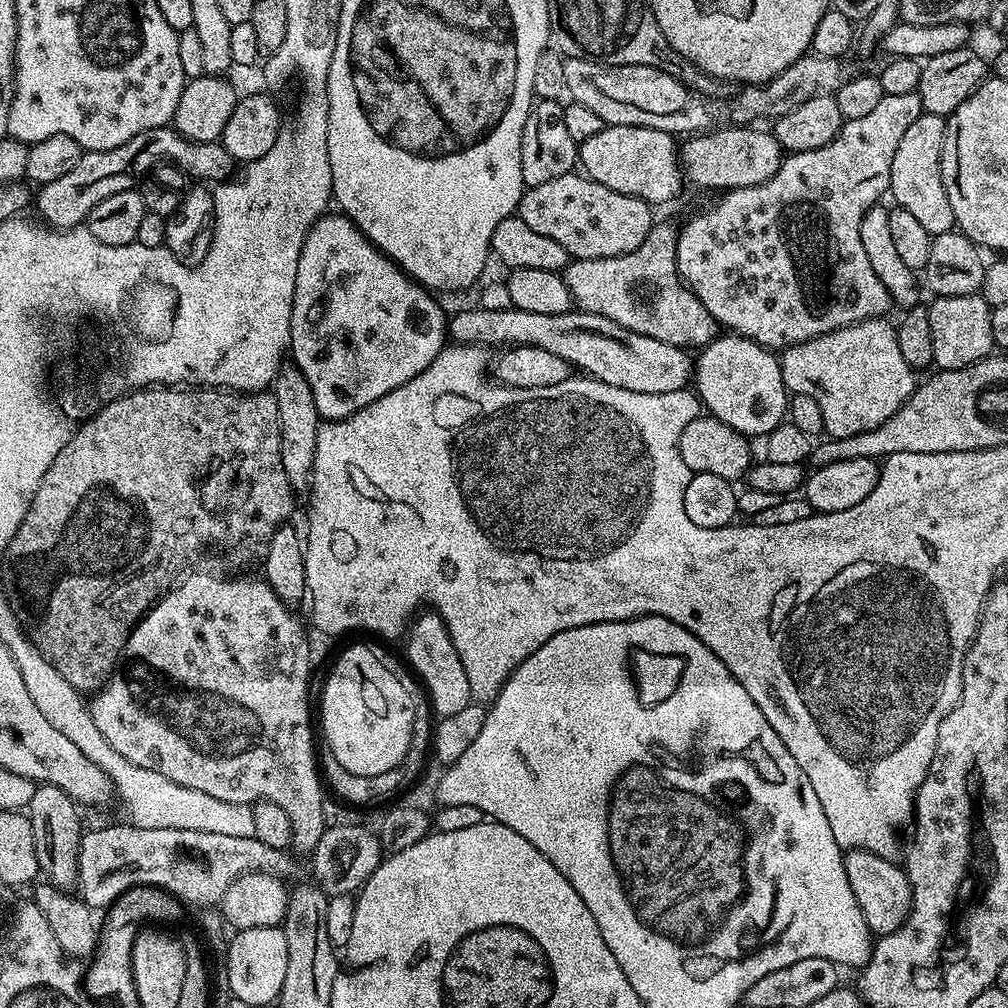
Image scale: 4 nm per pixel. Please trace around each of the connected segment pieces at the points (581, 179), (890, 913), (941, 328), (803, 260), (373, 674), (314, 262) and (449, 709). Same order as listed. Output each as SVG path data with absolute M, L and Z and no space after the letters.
M575 171L562 174L562 178L553 178L550 182L542 182L542 186L525 187L524 197L520 200L518 215L526 226L531 226L545 238L554 238L558 246L568 251L569 257L577 260L601 260L614 258L622 254L630 254L642 246L646 234L650 234L654 223L653 209L644 200L634 198L630 194L618 194L618 190L610 190L610 186L602 186L589 176L577 174Z
M853 848L851 851L845 855L844 865L846 866L846 878L850 882L850 890L854 890L854 898L858 898L858 910L862 910L862 918L866 918L866 926L870 929L873 934L877 937L885 936L886 934L893 932L906 920L908 915L910 914L910 910L912 909L912 887L910 886L910 882L908 881L907 871L902 867L899 868L899 863L896 860L887 860L886 858L882 858L878 854L874 854L870 850L862 850L861 848Z
M979 294L938 296L928 304L930 338L934 341L933 365L937 369L965 368L993 355L990 314L993 307Z
M917 92L910 94L890 94L884 96L882 102L871 114L865 114L862 118L845 120L840 125L840 132L826 146L818 146L818 150L806 150L805 152L793 152L785 155L783 162L772 178L756 186L745 188L730 188L716 200L709 208L701 210L697 216L692 216L684 225L679 225L676 233L676 265L680 280L695 294L698 302L710 310L710 314L716 319L721 329L737 336L744 336L747 340L754 340L757 344L769 350L783 350L791 344L801 344L815 336L821 336L827 332L833 332L839 328L845 328L851 324L857 324L863 320L879 320L887 317L888 308L893 307L890 294L882 282L878 282L878 274L874 274L874 266L870 266L866 258L866 250L862 246L862 218L866 210L872 208L880 195L889 191L890 166L894 166L894 150L898 150L898 142L906 129L924 111L920 95Z
M352 644L340 657L336 660L336 665L332 668L332 673L328 676L328 681L324 684L324 693L320 696L320 716L318 712L318 724L324 727L324 740L326 748L333 752L335 758L337 758L339 765L344 766L347 770L353 774L372 775L385 773L386 770L394 770L401 767L408 753L408 747L410 746L410 738L412 737L412 731L414 730L414 710L416 709L416 696L414 692L411 692L390 669L384 665L384 660L375 652L372 648L367 648L364 644Z
M343 214L332 215L321 216L306 234L304 245L298 254L298 274L294 278L294 298L292 299L290 315L286 320L286 336L290 341L290 352L292 348L293 357L291 356L291 359L296 367L302 370L302 374L306 374L306 382L310 382L310 390L314 394L314 406L318 406L318 414L325 421L345 420L347 416L352 416L355 412L371 409L368 407L371 404L373 407L386 394L390 394L390 390L398 390L398 386L410 382L410 378L422 374L422 370L426 370L426 366L430 366L430 362L434 362L434 358L438 358L438 354L446 346L449 322L449 317L444 316L439 302L436 301L439 299L433 293L416 283L411 276L405 274L385 252L378 251L347 216Z
M435 610L421 611L409 623L406 629L407 636L408 660L412 663L413 670L420 675L421 682L424 683L423 691L427 695L431 711L437 717L449 716L458 714L458 710L473 703L470 678L466 678L466 670L462 667L462 658L458 658L458 650L454 646L450 630L444 619Z

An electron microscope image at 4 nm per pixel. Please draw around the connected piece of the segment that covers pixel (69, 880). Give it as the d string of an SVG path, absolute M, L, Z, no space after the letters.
M39 784L31 794L26 814L34 834L35 853L47 881L68 890L77 885L77 860L84 826L80 824L79 807L64 790L53 784Z

